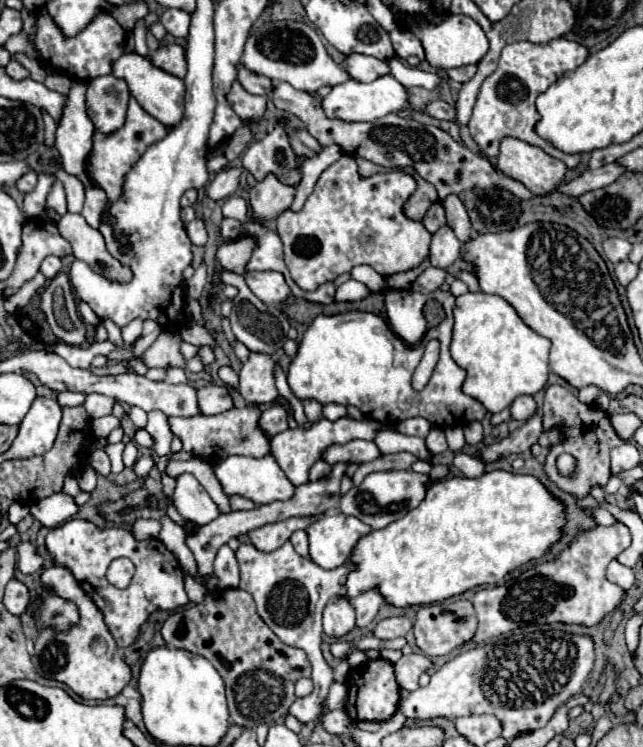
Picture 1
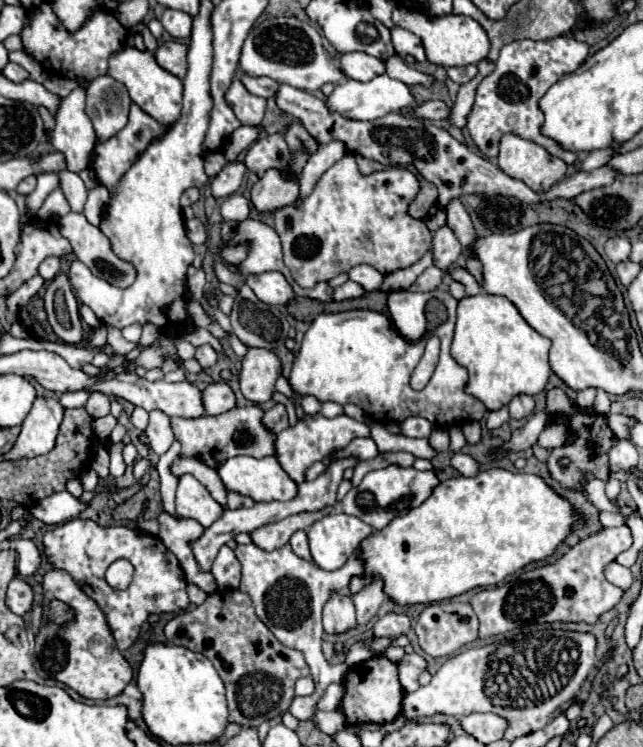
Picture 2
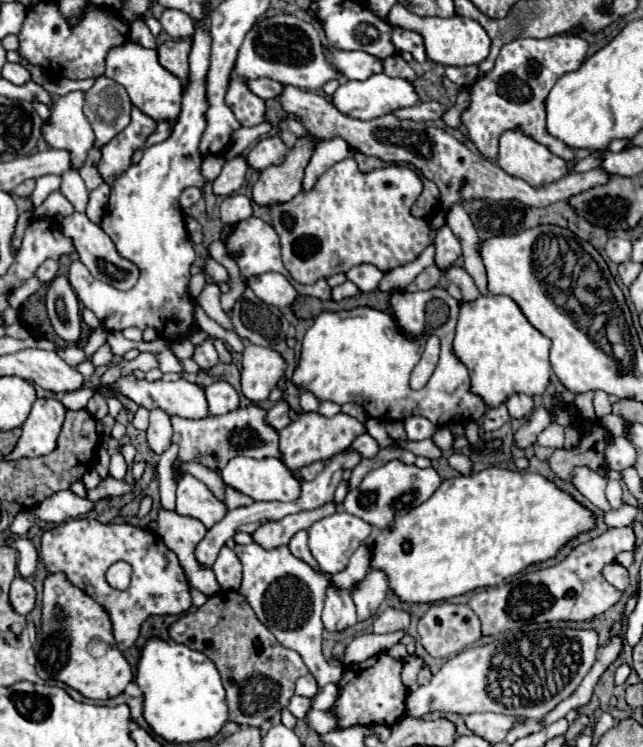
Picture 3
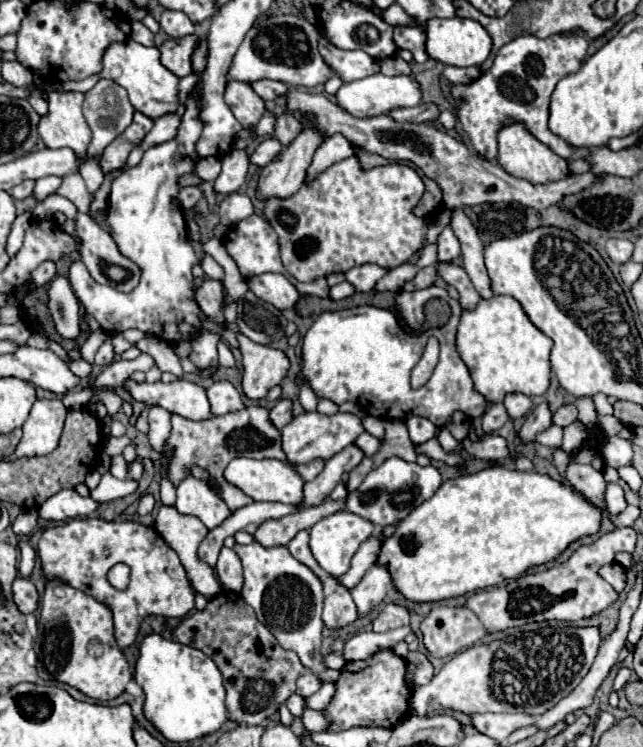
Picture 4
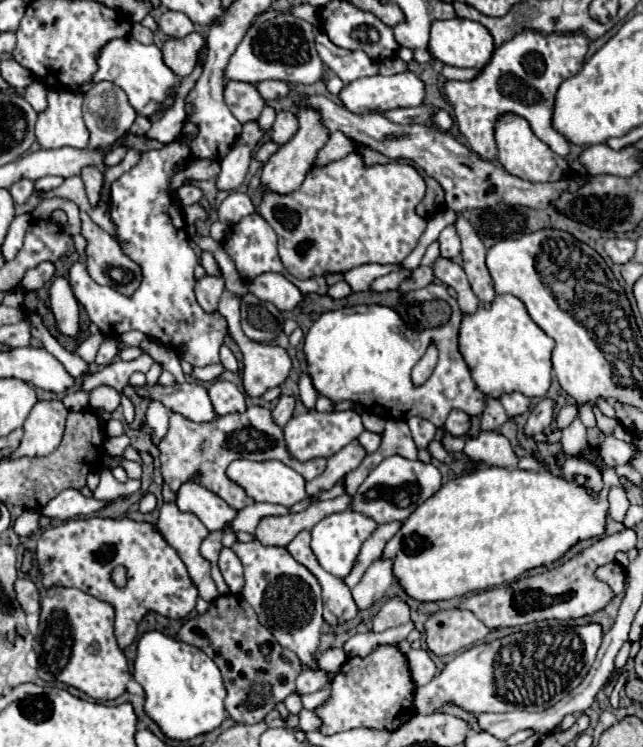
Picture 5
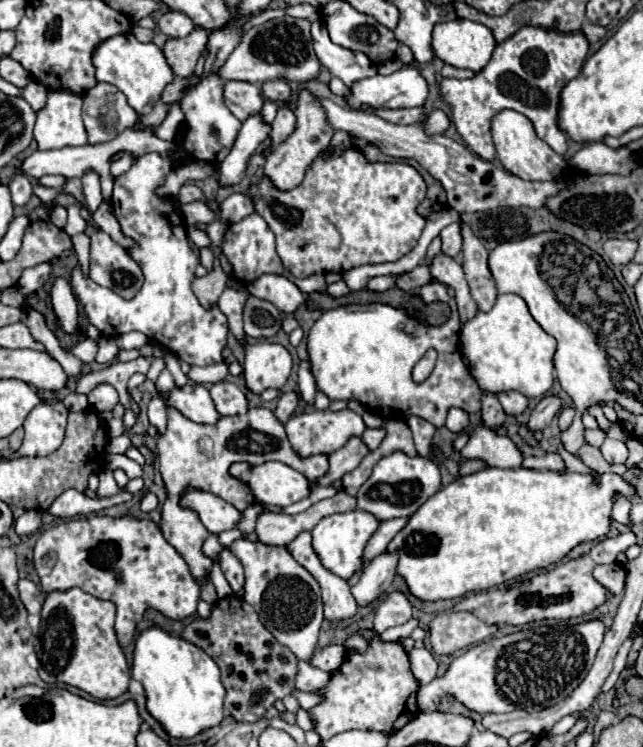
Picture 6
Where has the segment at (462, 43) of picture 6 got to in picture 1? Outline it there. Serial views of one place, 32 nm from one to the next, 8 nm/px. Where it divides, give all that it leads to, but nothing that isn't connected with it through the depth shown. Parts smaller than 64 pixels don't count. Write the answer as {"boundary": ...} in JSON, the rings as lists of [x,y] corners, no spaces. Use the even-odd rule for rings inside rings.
{"boundary":[[[396,12],[394,20],[402,26],[406,26],[412,34],[416,34],[424,46],[426,60],[436,66],[436,68],[456,68],[456,66],[468,66],[468,64],[478,64],[486,52],[488,52],[488,38],[484,30],[480,28],[478,22],[474,22],[468,16],[444,16],[440,22],[428,22],[420,16],[406,16]]]}

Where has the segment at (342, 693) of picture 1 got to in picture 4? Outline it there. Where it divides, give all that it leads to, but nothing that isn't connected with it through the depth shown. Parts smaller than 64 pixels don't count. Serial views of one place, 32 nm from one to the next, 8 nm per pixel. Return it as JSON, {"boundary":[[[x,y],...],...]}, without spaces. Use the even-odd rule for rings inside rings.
{"boundary":[[[326,682],[316,694],[304,698],[304,702],[306,702],[306,706],[312,708],[312,710],[322,710],[322,708],[326,708],[328,702],[332,700],[332,694],[334,694],[334,686]]]}

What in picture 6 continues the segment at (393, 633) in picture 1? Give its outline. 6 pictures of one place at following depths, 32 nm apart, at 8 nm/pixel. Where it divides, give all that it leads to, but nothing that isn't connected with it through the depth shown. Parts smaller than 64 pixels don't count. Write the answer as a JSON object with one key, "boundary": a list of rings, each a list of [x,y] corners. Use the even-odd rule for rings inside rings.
{"boundary":[[[394,590],[390,592],[376,608],[376,616],[374,616],[374,630],[376,632],[384,632],[392,626],[404,624],[412,618],[412,604],[406,598],[404,592]]]}

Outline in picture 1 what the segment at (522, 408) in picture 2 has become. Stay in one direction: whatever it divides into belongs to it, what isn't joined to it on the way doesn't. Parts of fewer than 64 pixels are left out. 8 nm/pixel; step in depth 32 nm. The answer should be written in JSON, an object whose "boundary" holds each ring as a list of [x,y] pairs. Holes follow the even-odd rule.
{"boundary":[[[518,396],[510,404],[510,414],[514,420],[528,420],[536,412],[536,402],[532,396]]]}

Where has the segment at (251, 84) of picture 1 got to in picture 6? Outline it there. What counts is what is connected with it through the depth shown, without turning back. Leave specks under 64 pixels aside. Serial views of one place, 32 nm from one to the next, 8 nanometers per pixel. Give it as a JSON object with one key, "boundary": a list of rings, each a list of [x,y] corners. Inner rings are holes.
{"boundary":[[[286,80],[264,82],[264,84],[262,84],[262,92],[264,92],[266,98],[270,98],[270,100],[280,100],[280,102],[288,100],[290,94],[292,94],[292,90],[290,90],[290,86],[288,86]]]}

